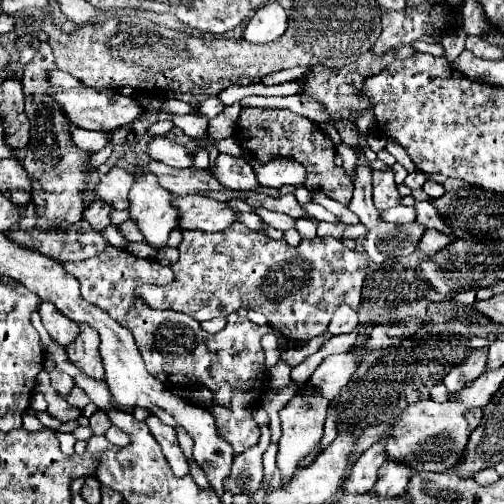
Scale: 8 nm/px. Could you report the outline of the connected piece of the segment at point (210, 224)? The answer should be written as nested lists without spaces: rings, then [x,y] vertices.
[[[201,195],[173,197],[171,205],[179,211],[179,229],[201,229],[207,233],[223,231],[231,223],[235,223],[237,211],[233,211],[227,203],[213,201]]]

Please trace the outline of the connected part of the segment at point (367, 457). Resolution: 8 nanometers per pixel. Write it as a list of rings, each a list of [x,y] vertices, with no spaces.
[[[383,439],[373,443],[353,465],[349,475],[345,477],[345,485],[341,487],[343,493],[367,493],[373,487],[373,481],[377,481],[377,469],[385,461],[385,451],[383,451]]]

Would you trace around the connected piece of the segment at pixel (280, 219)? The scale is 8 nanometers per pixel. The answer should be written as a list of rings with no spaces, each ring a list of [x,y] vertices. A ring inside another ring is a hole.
[[[253,207],[253,211],[271,227],[279,229],[279,231],[287,231],[287,229],[293,229],[295,227],[295,219],[289,217],[289,215],[283,215],[283,213],[275,213],[275,211],[269,211],[265,207]]]

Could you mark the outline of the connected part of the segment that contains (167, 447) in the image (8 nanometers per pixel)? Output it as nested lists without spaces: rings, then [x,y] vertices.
[[[153,415],[147,419],[147,425],[149,425],[149,431],[155,437],[155,441],[161,445],[161,449],[163,449],[163,453],[165,453],[165,457],[167,457],[171,469],[173,469],[173,473],[177,477],[187,475],[189,465],[187,465],[187,459],[185,459],[179,443],[177,443],[175,429],[165,425],[165,423],[161,423],[161,421],[157,421],[157,417],[153,417]]]

